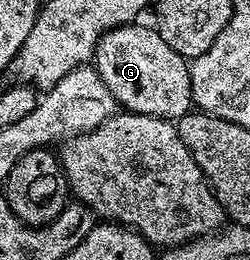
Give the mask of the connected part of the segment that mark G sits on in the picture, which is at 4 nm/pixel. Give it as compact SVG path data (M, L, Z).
M130 24L99 40L95 69L122 111L178 120L194 109L189 62L159 36L152 25Z

